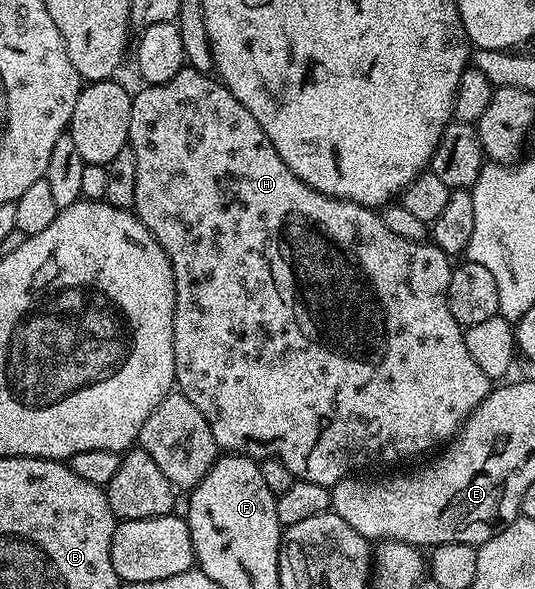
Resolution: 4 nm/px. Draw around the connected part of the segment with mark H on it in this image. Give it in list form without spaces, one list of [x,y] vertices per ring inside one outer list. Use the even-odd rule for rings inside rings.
[[[190,67],[180,69],[174,77],[167,79],[167,83],[141,87],[138,93],[132,94],[132,99],[128,148],[135,151],[135,203],[133,209],[137,218],[147,227],[147,231],[151,231],[151,235],[155,235],[155,239],[163,247],[163,251],[171,263],[171,271],[175,279],[175,311],[173,312],[173,346],[175,347],[175,375],[177,376],[175,385],[181,394],[187,399],[191,399],[191,403],[195,403],[199,415],[203,415],[203,419],[207,419],[207,427],[211,427],[211,435],[215,439],[218,450],[224,451],[226,454],[240,453],[243,457],[254,459],[274,457],[291,470],[294,479],[332,487],[338,485],[344,477],[354,476],[361,471],[364,465],[393,465],[396,461],[405,461],[408,457],[419,456],[420,453],[428,454],[452,441],[461,432],[461,426],[469,418],[471,411],[475,411],[475,407],[479,407],[479,403],[483,403],[483,399],[489,394],[491,382],[487,375],[483,375],[483,370],[475,364],[475,359],[471,359],[465,342],[465,330],[455,319],[455,315],[451,315],[451,307],[447,307],[447,287],[451,283],[451,275],[454,270],[448,255],[428,240],[412,241],[395,235],[387,228],[387,223],[383,223],[380,212],[374,211],[368,205],[344,201],[342,197],[328,197],[315,191],[307,183],[303,183],[303,179],[299,179],[299,175],[295,175],[295,171],[291,171],[291,167],[287,167],[287,163],[283,163],[283,159],[279,159],[279,151],[275,151],[275,147],[271,147],[271,139],[267,139],[263,127],[259,127],[259,123],[255,123],[255,115],[251,115],[251,111],[247,111],[247,107],[243,107],[243,103],[239,103],[239,99],[235,99],[235,95],[231,95],[227,86],[221,84],[216,76],[210,75],[208,72],[200,73]]]

